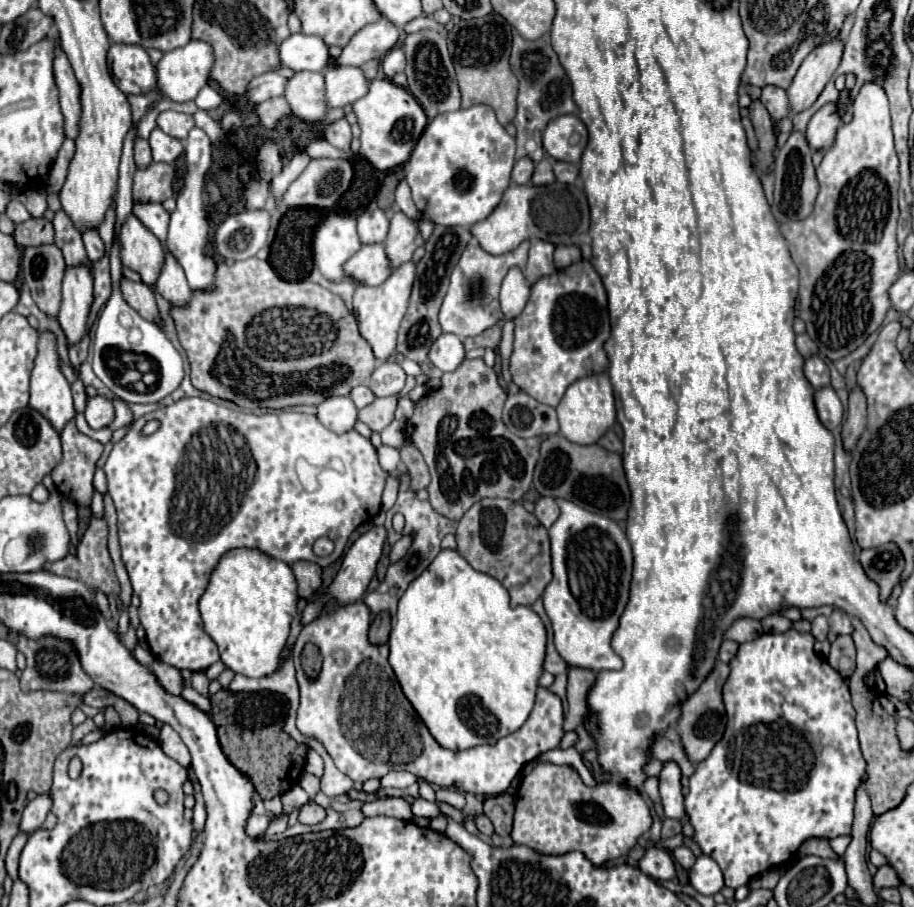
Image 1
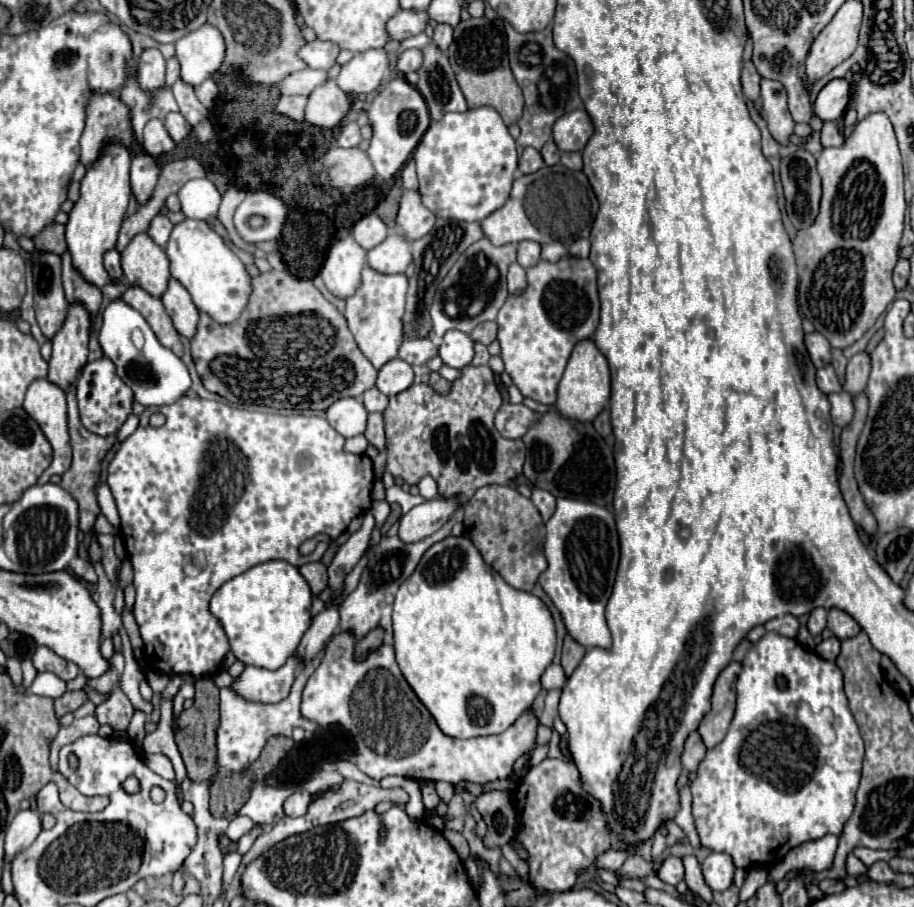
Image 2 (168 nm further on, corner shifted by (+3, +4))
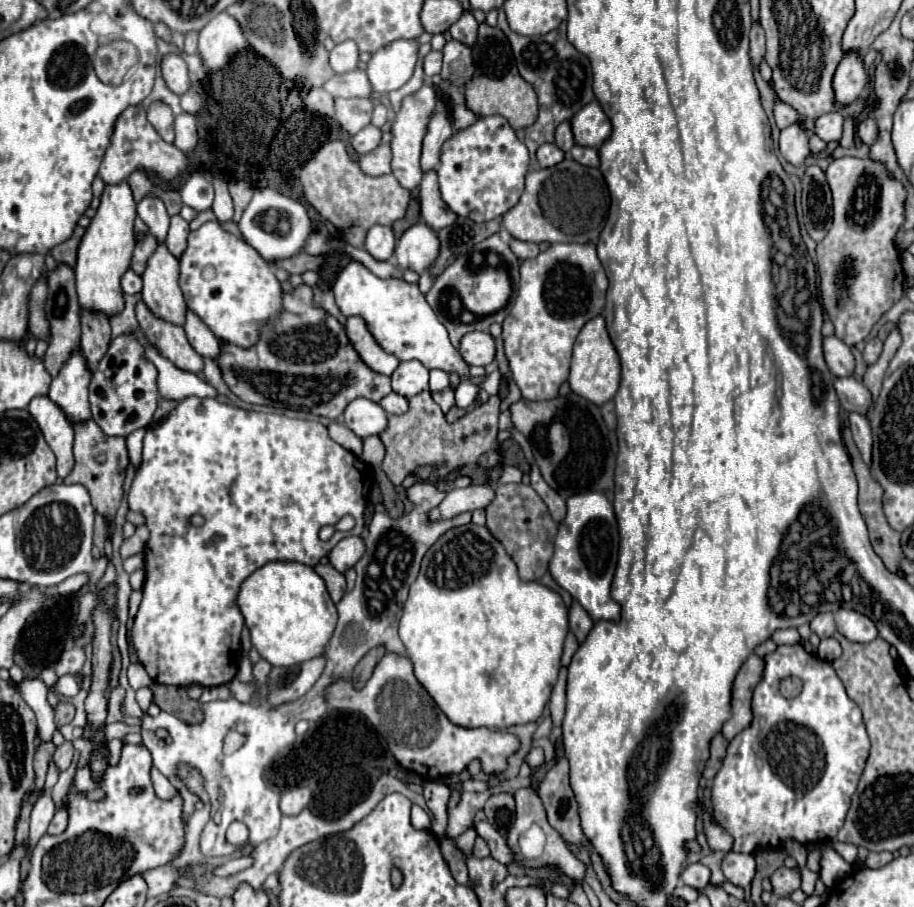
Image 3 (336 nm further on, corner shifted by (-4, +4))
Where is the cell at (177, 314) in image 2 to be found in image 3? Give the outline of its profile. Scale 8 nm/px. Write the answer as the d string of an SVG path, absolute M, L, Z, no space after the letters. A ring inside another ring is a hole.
M187 310L183 330L187 334L189 344L197 350L197 354L209 356L213 360L219 356L219 348L221 346L219 346L217 336L209 330L209 326L205 326L205 322L193 310Z

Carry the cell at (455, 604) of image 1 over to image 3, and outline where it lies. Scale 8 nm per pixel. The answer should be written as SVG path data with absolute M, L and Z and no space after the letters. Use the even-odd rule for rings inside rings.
M465 524L459 528L453 528L445 532L425 554L421 562L421 572L417 580L409 588L407 602L403 606L403 616L399 620L399 638L403 640L407 648L407 658L413 662L415 678L423 684L423 688L429 692L429 696L437 702L441 712L457 726L463 728L509 728L517 724L527 724L533 722L541 716L545 704L549 702L551 690L557 682L557 674L561 668L561 654L563 654L563 640L569 632L567 624L567 608L561 600L561 596L541 582L523 582L517 574L515 562L505 554L505 548L489 534L485 526L475 526L475 524Z

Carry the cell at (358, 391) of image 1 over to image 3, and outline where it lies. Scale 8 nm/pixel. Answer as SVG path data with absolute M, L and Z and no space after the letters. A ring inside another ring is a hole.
M395 392L387 394L379 404L381 404L381 408L383 408L387 414L403 414L403 412L409 408L407 398L403 398L403 396L395 394Z

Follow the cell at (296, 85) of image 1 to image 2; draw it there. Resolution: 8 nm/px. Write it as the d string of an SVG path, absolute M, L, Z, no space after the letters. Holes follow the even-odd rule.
M334 82L318 86L306 104L306 120L314 126L334 128L350 112L352 102L346 92L342 92Z

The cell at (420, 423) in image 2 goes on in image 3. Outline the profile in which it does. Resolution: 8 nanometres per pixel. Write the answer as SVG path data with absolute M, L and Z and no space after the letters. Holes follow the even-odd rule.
M423 390L421 394L409 398L409 410L405 414L389 414L389 424L379 434L387 448L383 472L395 486L401 486L403 480L421 466L433 466L433 476L443 478L467 464L477 464L487 470L487 484L495 486L503 474L501 444L497 442L499 404L499 396L489 396L485 404L473 408L455 422L447 422L429 390Z

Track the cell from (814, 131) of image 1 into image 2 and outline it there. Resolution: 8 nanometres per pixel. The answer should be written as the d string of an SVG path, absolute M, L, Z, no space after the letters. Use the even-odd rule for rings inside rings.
M834 78L818 92L814 100L814 114L820 116L824 122L838 120L844 114L848 100L850 100L848 80Z

